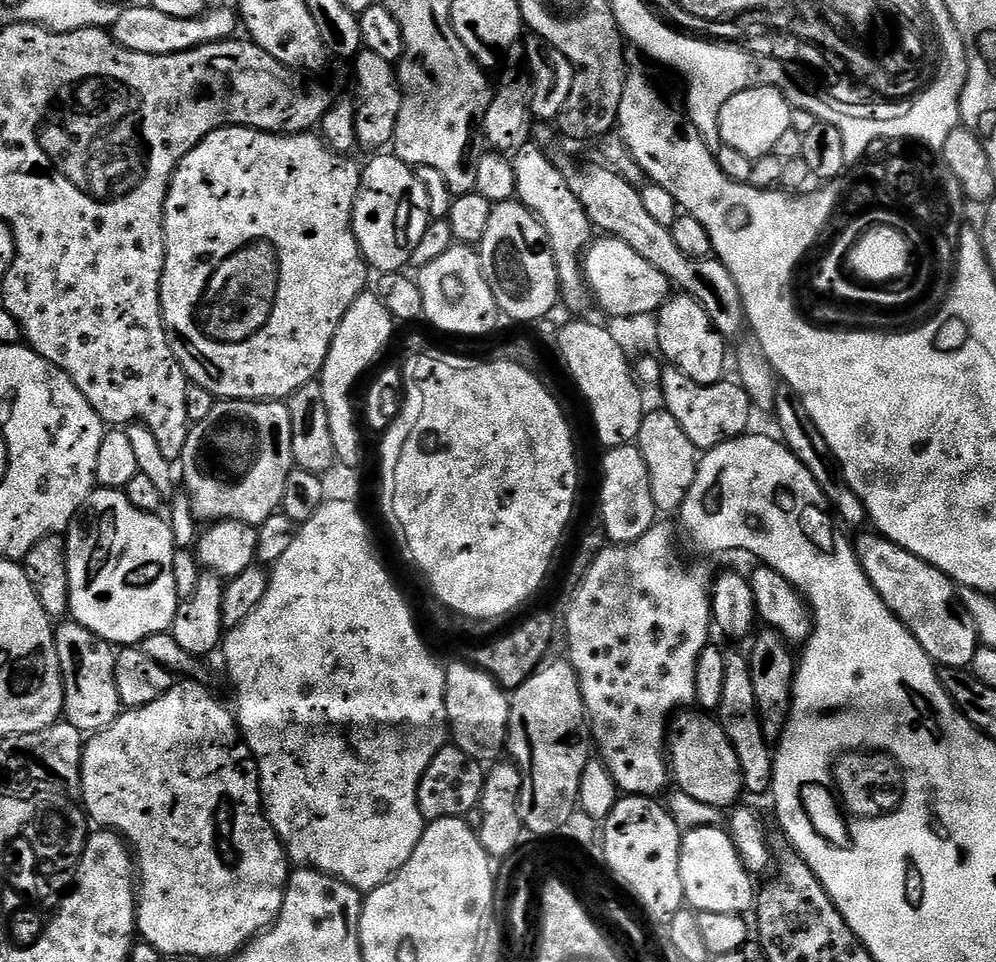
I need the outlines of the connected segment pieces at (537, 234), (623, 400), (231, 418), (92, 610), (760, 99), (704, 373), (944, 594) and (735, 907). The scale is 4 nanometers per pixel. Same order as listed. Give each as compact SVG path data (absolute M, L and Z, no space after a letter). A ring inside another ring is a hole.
M513 198L492 205L490 222L486 226L486 234L482 234L482 242L478 245L480 253L480 265L482 274L490 286L490 290L496 299L496 307L505 317L512 320L521 320L528 324L531 320L540 320L555 310L556 304L561 303L560 279L558 278L558 266L554 262L554 254L548 245L548 235L540 221L533 216L532 212L519 199Z
M572 318L557 334L556 344L560 347L560 356L564 359L577 390L584 395L584 400L592 411L592 424L596 427L597 438L604 443L603 447L610 449L631 444L642 430L646 405L630 356L618 346L603 323L591 324L588 320L580 319L584 318Z
M220 400L202 422L189 427L186 446L178 461L179 475L180 472L184 475L184 488L198 519L203 522L237 520L253 526L277 515L287 476L293 469L290 410L287 403L271 400Z
M97 487L82 502L82 506L76 511L76 517L70 522L66 533L66 543L68 545L68 573L70 574L70 606L68 607L71 619L76 623L86 626L98 638L102 638L107 644L113 646L138 646L146 638L154 634L162 634L171 629L178 606L182 602L182 596L176 593L176 536L172 533L172 528L163 520L163 515L143 512L134 507L128 501L123 491L114 488Z
M750 86L734 94L734 98L722 106L719 143L725 148L738 150L738 154L746 154L746 158L752 161L771 156L774 142L778 142L778 137L794 127L792 115L794 109L779 87Z
M673 295L660 307L655 317L658 352L673 368L682 370L686 378L699 384L719 384L724 376L724 347L726 341L710 322L706 310L692 296Z
M871 535L858 537L854 547L866 578L870 578L882 602L886 602L888 609L908 627L933 662L946 668L967 669L978 641L974 619L965 610L952 577L883 536Z
M723 827L695 828L684 832L680 837L678 870L685 905L696 912L744 916L753 911L758 895L757 889L752 889L754 877L742 866L734 842Z

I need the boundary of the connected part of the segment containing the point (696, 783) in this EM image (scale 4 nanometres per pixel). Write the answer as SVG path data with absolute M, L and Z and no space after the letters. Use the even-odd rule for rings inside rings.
M688 714L677 715L671 721L670 735L666 740L671 783L697 802L706 802L706 806L728 810L739 805L740 796L745 795L742 766L738 766L738 754L734 754L734 746L730 746L724 727L719 719L708 714L684 715Z

